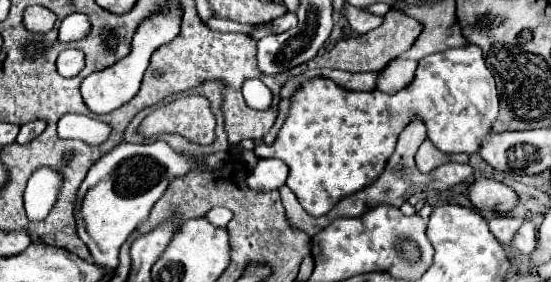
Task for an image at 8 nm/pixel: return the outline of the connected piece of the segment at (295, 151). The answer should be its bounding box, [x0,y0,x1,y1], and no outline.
[255,45,499,215]

